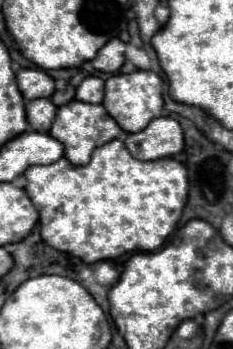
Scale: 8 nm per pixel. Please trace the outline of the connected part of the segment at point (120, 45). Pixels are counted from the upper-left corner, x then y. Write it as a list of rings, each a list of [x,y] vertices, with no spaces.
[[[112,38],[98,52],[98,56],[92,60],[92,64],[94,64],[96,70],[102,70],[102,72],[118,72],[120,66],[124,64],[124,60],[126,60],[124,52],[126,52],[126,44],[120,38]]]

